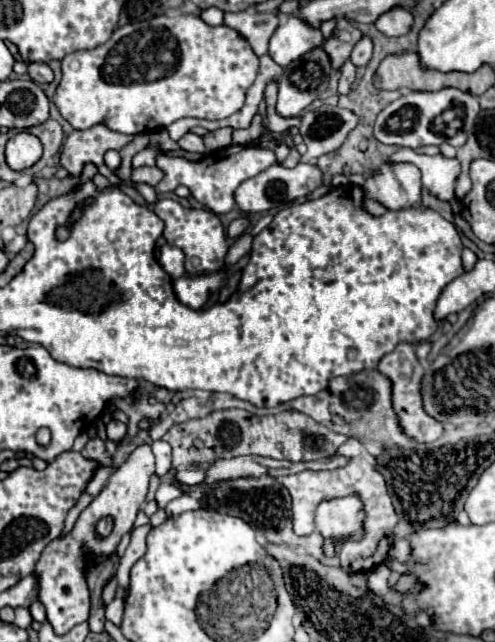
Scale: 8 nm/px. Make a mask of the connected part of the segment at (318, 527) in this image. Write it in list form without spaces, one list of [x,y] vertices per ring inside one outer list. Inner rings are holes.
[[[357,494],[323,500],[315,510],[315,532],[325,538],[325,556],[333,556],[335,546],[347,540],[363,538],[363,522],[365,510]]]

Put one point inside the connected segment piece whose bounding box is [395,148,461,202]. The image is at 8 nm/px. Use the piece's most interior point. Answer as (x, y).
(440, 173)

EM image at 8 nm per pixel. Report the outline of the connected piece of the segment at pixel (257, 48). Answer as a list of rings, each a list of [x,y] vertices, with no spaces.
[[[227,12],[225,24],[237,30],[253,48],[257,56],[267,54],[267,44],[271,34],[279,24],[279,16],[275,12],[261,14],[261,12]]]

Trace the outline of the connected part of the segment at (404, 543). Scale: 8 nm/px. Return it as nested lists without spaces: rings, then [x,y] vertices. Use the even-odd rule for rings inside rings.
[[[407,539],[396,540],[395,543],[390,547],[389,552],[387,553],[388,559],[396,559],[399,562],[406,562],[409,559],[409,552],[411,551],[411,546]]]

